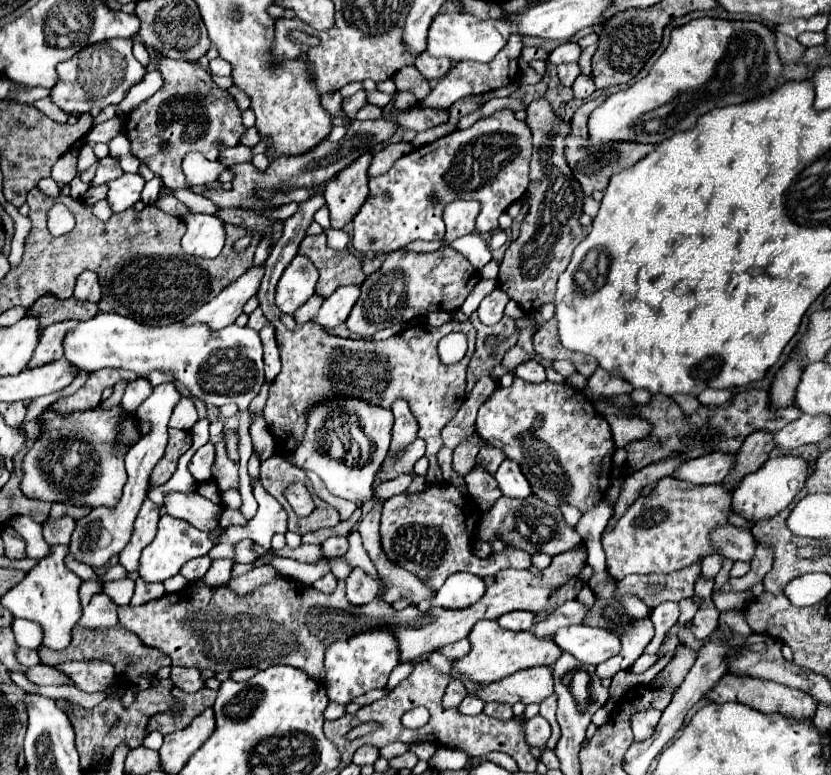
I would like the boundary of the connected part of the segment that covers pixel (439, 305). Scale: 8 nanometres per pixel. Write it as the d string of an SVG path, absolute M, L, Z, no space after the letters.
M444 248L430 254L404 250L390 252L384 258L380 270L376 270L364 280L360 288L360 298L354 304L346 326L358 336L370 338L378 330L414 320L432 310L454 312L462 306L462 302L478 284L478 280L478 270L474 270L474 266L452 248Z

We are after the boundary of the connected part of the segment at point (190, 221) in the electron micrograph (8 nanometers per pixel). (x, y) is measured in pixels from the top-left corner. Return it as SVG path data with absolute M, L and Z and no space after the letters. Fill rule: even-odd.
M188 214L184 216L186 234L182 238L182 248L190 256L216 258L222 252L226 232L224 222L208 214Z

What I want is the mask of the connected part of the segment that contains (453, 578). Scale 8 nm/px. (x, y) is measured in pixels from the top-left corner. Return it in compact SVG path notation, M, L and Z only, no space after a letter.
M456 572L448 576L448 580L442 584L434 600L423 600L417 607L422 612L426 612L432 606L466 608L478 602L484 590L486 586L480 576L472 576L468 572Z

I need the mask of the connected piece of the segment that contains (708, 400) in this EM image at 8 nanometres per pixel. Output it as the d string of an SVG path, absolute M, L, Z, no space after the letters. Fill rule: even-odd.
M706 388L706 390L702 390L696 398L698 398L698 402L700 402L702 406L722 406L722 404L726 404L726 402L732 398L732 392L730 392L730 390Z

